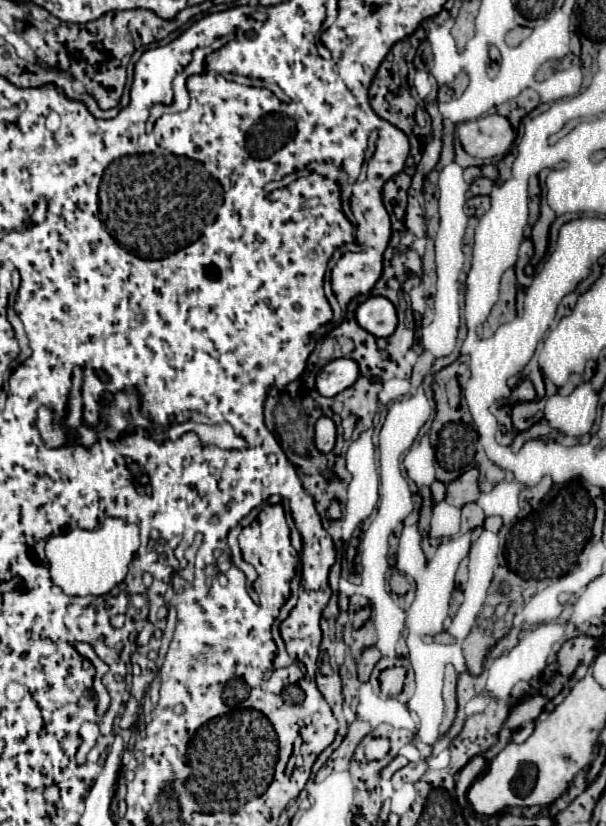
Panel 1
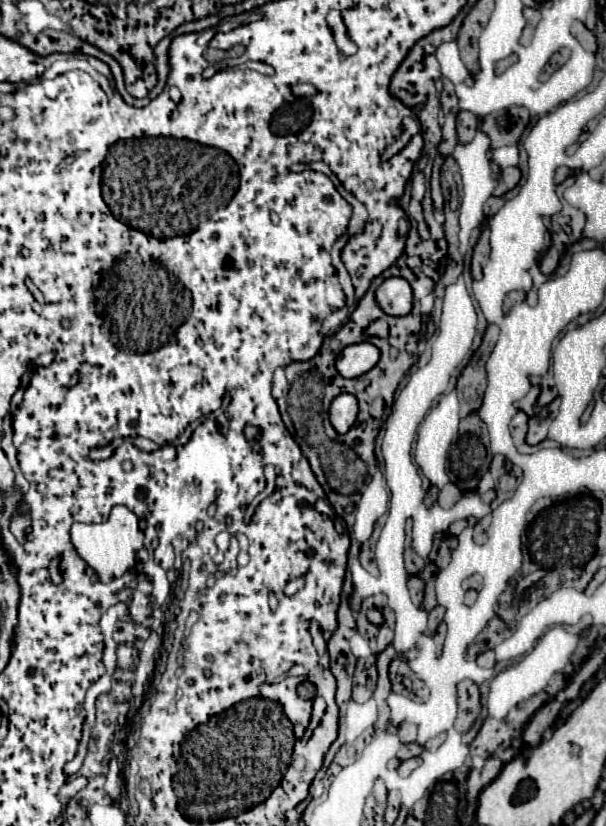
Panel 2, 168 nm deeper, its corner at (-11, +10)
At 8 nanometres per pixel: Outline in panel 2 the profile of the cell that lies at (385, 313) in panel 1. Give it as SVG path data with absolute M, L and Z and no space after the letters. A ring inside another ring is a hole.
M386 279L376 291L378 307L392 317L404 317L412 309L412 289L406 279Z

